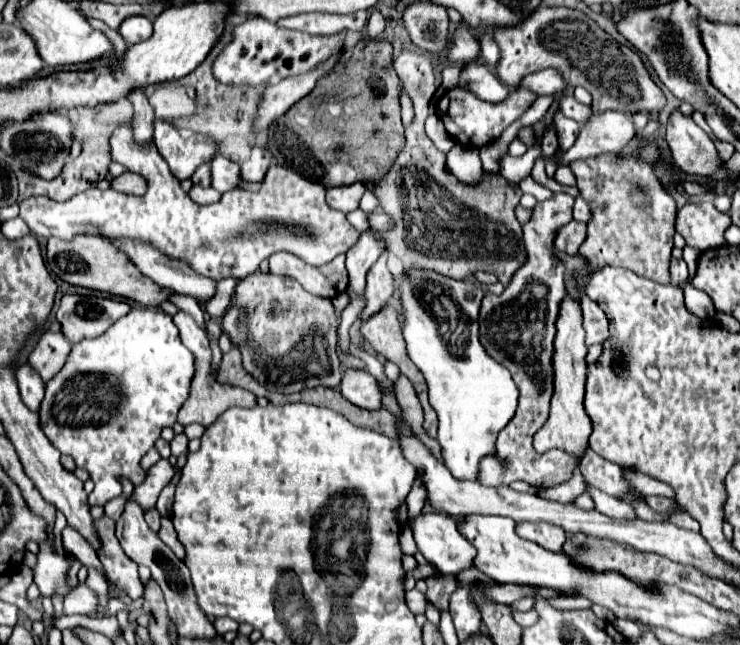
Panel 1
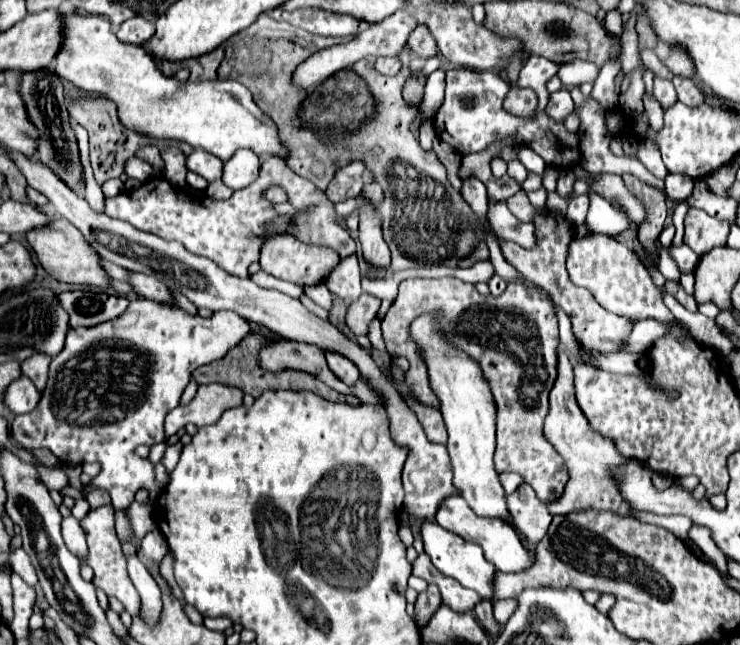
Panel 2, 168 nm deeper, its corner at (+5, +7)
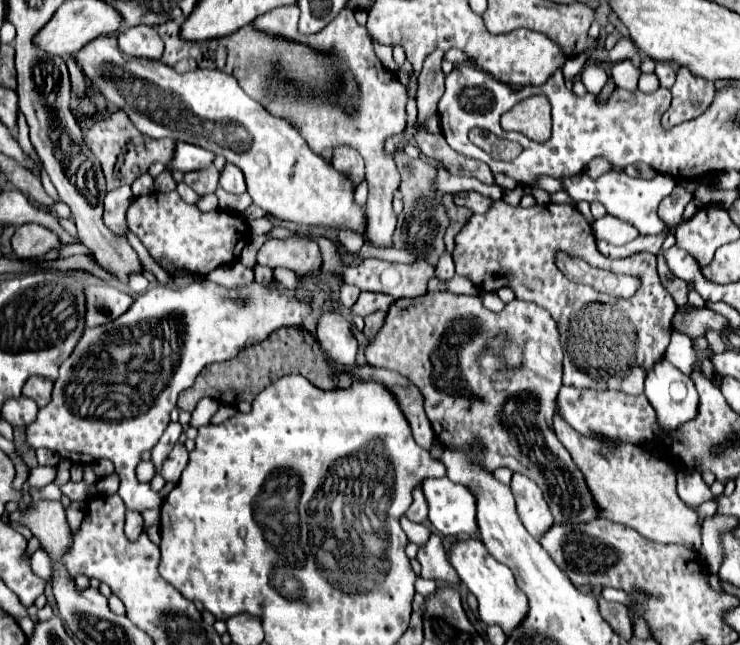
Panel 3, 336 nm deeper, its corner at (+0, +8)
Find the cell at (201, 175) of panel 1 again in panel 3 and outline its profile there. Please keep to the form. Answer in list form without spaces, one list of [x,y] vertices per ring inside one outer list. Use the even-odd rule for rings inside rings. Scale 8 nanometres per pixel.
[[[209,166],[205,170],[197,170],[197,172],[187,172],[185,180],[187,186],[191,186],[197,194],[209,194],[217,190],[217,182],[219,182],[219,172],[215,170],[215,166]]]

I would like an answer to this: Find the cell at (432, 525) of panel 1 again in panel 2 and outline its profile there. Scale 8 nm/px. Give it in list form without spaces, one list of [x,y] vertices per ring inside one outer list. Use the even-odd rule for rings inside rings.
[[[424,521],[424,525],[422,525],[422,539],[424,539],[424,551],[430,555],[434,567],[440,573],[456,579],[458,583],[462,583],[468,589],[474,589],[480,595],[480,599],[490,601],[490,603],[496,601],[494,589],[492,589],[496,567],[490,561],[486,561],[484,551],[478,545],[466,543],[462,537],[446,531],[444,527],[438,527],[438,523],[428,523],[428,521]]]

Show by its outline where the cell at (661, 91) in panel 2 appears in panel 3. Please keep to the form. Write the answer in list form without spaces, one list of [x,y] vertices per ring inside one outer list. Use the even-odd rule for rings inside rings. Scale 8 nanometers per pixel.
[[[659,62],[655,66],[655,74],[657,74],[657,78],[659,78],[659,82],[661,82],[663,88],[671,88],[675,84],[675,68],[671,64]]]

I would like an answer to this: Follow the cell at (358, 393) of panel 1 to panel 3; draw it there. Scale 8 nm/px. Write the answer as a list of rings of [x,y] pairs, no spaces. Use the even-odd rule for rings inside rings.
[[[335,312],[323,314],[317,324],[317,340],[331,362],[345,368],[355,366],[357,340],[351,334],[351,324],[343,316]]]

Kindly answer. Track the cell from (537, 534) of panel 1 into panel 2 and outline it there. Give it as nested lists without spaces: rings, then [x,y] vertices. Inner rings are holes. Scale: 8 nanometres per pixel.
[[[522,483],[512,495],[508,495],[508,511],[520,533],[532,545],[546,535],[552,521],[548,507],[534,495],[534,489],[528,483]]]

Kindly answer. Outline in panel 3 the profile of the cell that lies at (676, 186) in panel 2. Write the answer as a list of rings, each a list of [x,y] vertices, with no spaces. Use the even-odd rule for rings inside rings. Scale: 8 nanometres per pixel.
[[[675,184],[673,192],[669,196],[665,196],[659,204],[659,216],[661,220],[667,224],[667,226],[675,226],[681,222],[681,214],[683,214],[683,208],[693,200],[693,194],[681,186],[681,184]]]

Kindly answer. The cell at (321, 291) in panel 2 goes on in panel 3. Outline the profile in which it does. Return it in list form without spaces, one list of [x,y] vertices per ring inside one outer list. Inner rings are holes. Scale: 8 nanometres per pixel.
[[[275,268],[275,278],[277,282],[281,282],[285,288],[289,290],[299,290],[301,288],[301,280],[291,272],[291,270],[285,270],[285,268]]]

